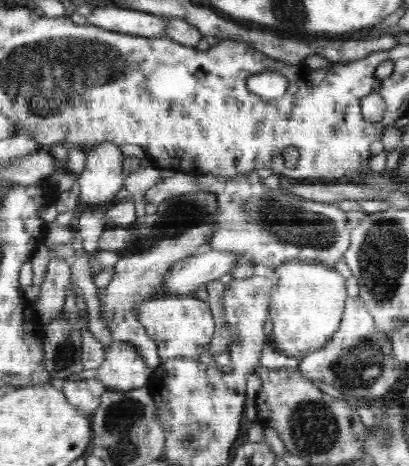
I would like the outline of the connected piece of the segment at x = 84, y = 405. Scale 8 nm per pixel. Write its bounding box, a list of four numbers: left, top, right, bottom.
[58,378,108,415]

